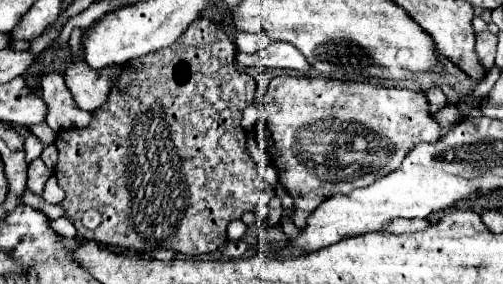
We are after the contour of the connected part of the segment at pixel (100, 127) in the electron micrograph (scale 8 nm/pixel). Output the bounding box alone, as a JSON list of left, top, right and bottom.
[53,17,275,255]

